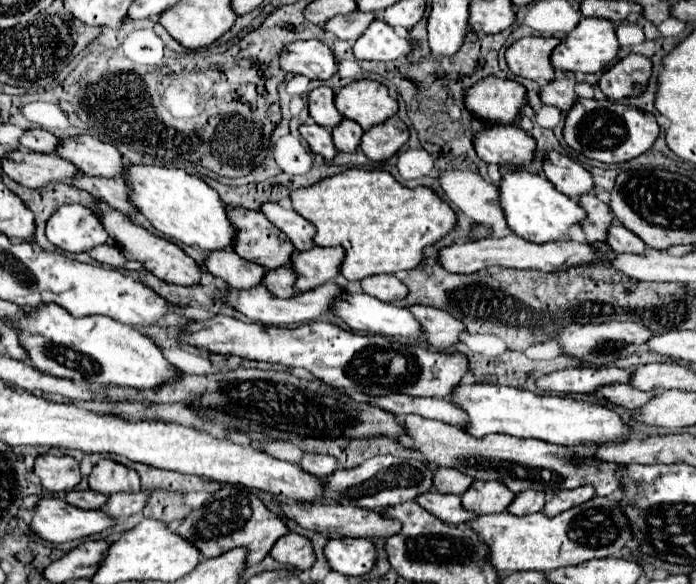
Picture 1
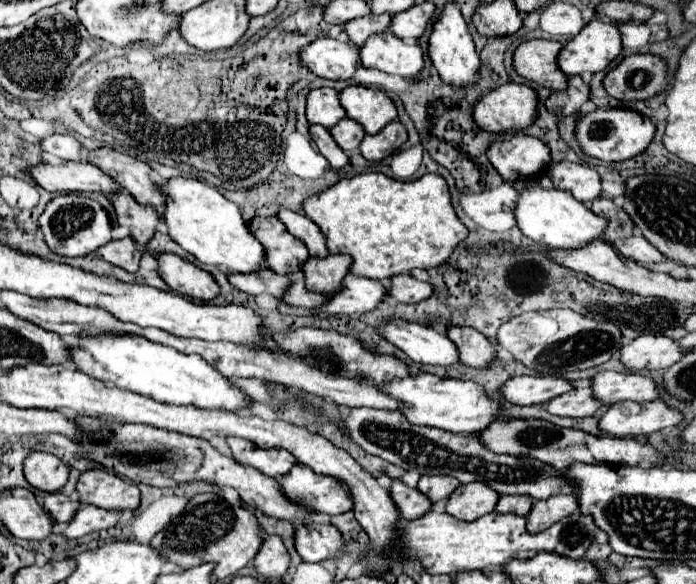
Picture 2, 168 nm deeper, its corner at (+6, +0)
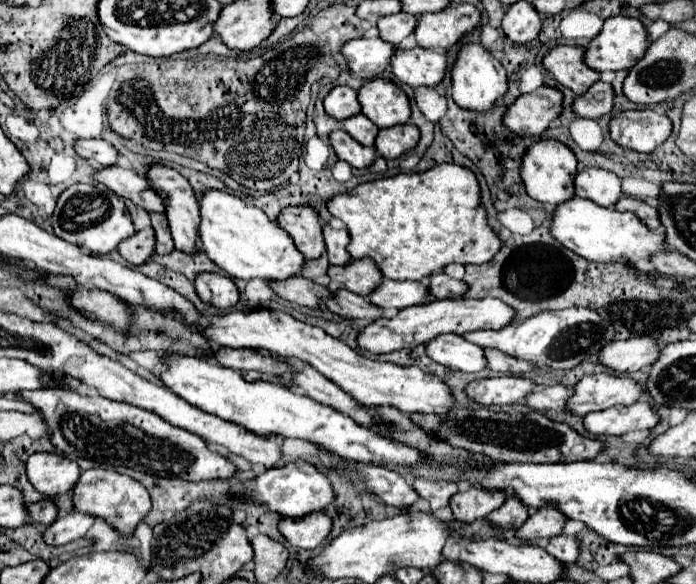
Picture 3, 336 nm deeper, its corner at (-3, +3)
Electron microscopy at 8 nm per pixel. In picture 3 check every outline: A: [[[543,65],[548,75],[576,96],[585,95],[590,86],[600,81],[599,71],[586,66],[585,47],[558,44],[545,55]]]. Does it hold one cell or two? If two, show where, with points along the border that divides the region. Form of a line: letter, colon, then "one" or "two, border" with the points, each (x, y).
A: one

